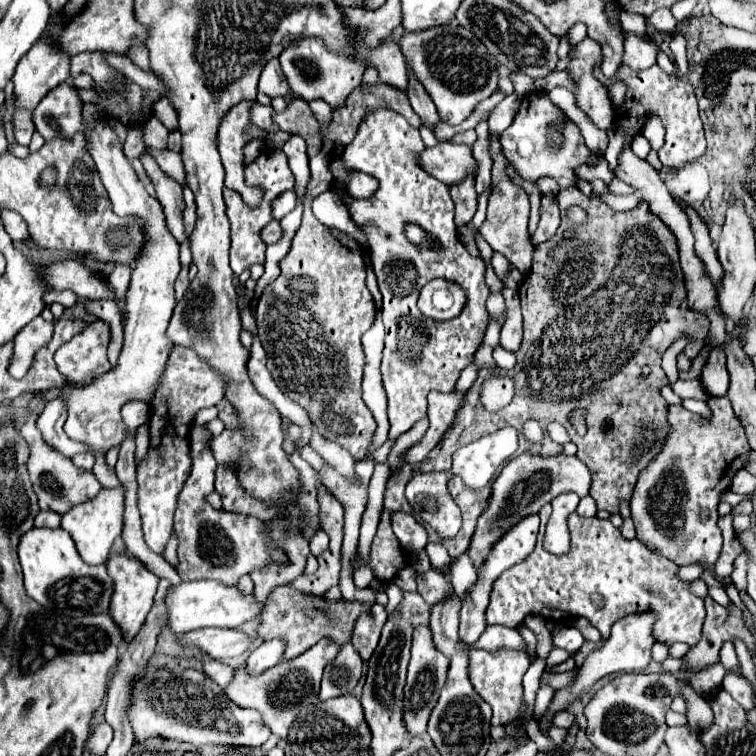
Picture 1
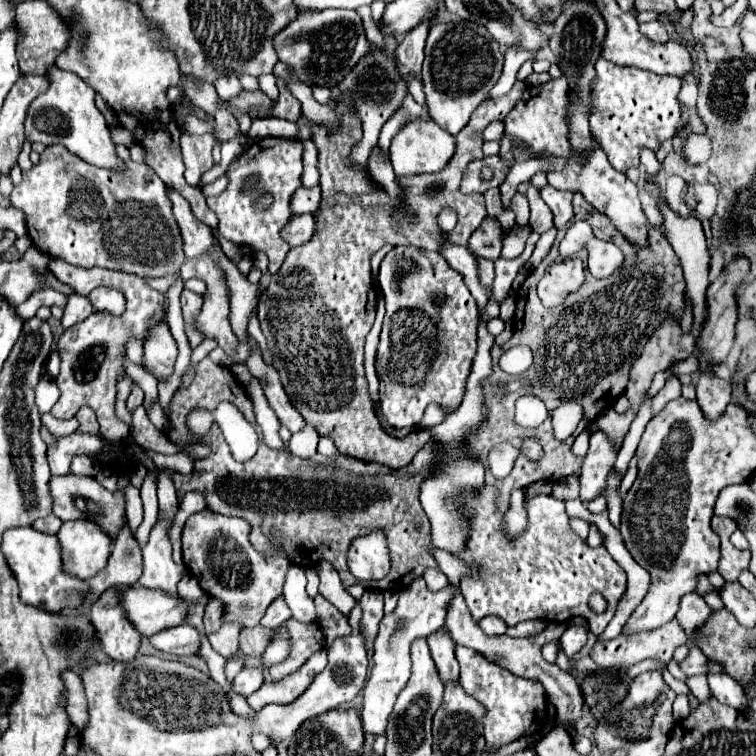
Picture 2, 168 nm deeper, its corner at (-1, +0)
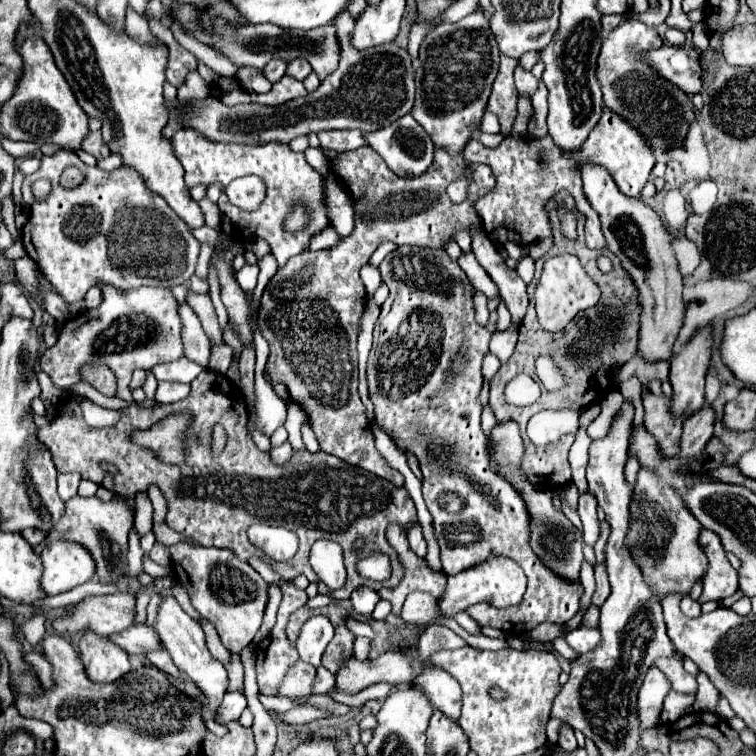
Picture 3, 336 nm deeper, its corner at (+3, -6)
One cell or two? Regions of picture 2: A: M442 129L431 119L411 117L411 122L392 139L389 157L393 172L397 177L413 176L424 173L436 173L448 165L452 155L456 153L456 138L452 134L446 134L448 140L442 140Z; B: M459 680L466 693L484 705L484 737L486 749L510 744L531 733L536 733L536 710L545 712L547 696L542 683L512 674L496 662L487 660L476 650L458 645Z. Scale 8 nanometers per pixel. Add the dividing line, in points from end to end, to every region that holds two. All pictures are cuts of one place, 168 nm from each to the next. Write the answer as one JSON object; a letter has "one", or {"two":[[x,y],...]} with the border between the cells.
{"A":"one","B":"one"}

